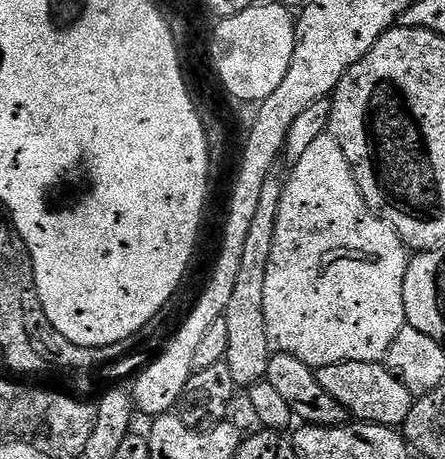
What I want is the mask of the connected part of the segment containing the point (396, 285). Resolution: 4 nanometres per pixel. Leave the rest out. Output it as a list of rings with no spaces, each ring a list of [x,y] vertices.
[[[324,132],[319,138],[315,139],[313,144],[309,145],[309,148],[305,151],[305,156],[301,158],[299,162],[294,163],[290,167],[291,169],[291,179],[285,182],[283,187],[283,195],[280,198],[280,210],[277,212],[276,218],[276,230],[273,232],[273,246],[272,255],[269,256],[268,271],[265,275],[265,328],[267,329],[267,335],[271,341],[272,347],[276,351],[282,352],[284,354],[292,354],[297,356],[306,364],[312,368],[318,368],[320,366],[328,366],[329,364],[337,364],[338,362],[377,362],[386,359],[389,348],[397,340],[397,336],[401,331],[407,326],[407,317],[405,316],[405,300],[403,299],[403,285],[405,284],[405,272],[406,268],[403,266],[403,261],[409,258],[409,251],[405,243],[399,246],[401,242],[395,242],[395,238],[399,235],[393,227],[391,227],[390,221],[388,219],[380,216],[376,211],[372,210],[368,206],[366,200],[364,200],[361,192],[359,191],[359,185],[357,180],[353,176],[351,171],[351,165],[349,160],[345,160],[345,152],[341,150],[341,144],[332,137],[330,133]]]

